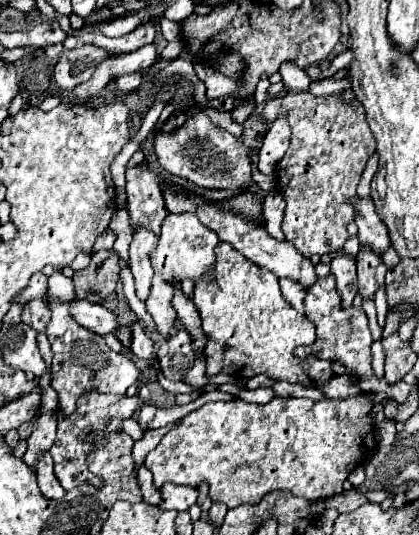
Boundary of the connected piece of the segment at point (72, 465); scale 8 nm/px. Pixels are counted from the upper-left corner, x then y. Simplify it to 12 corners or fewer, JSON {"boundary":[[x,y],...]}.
{"boundary":[[84,393],[74,421],[56,413],[54,475],[70,491],[104,481],[86,457],[98,433],[140,411],[128,395]]}

